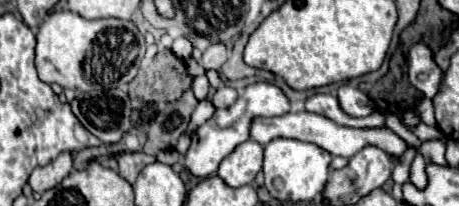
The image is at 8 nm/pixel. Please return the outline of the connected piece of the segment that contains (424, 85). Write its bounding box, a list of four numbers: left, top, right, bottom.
[409,42,443,99]

